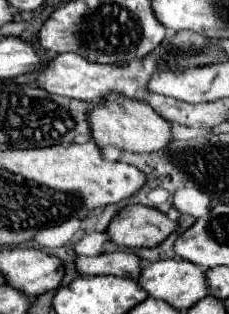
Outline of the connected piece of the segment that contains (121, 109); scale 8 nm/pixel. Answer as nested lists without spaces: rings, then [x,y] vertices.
[[[107,96],[105,106],[95,108],[95,112],[91,112],[91,128],[93,140],[97,140],[99,146],[115,146],[119,150],[135,154],[157,152],[173,142],[171,124],[167,120],[157,116],[147,104],[123,96]]]

